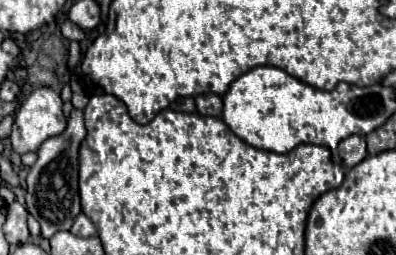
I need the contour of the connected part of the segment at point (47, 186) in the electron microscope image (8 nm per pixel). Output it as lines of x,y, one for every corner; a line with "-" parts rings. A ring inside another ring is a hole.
74,109
68,117
68,127
58,137
48,139
38,149
38,159
28,173
26,189
26,207
32,217
38,219
42,235
50,239
56,231
68,231
74,217
80,213
80,195
78,195
78,149
86,137
84,117
80,109

